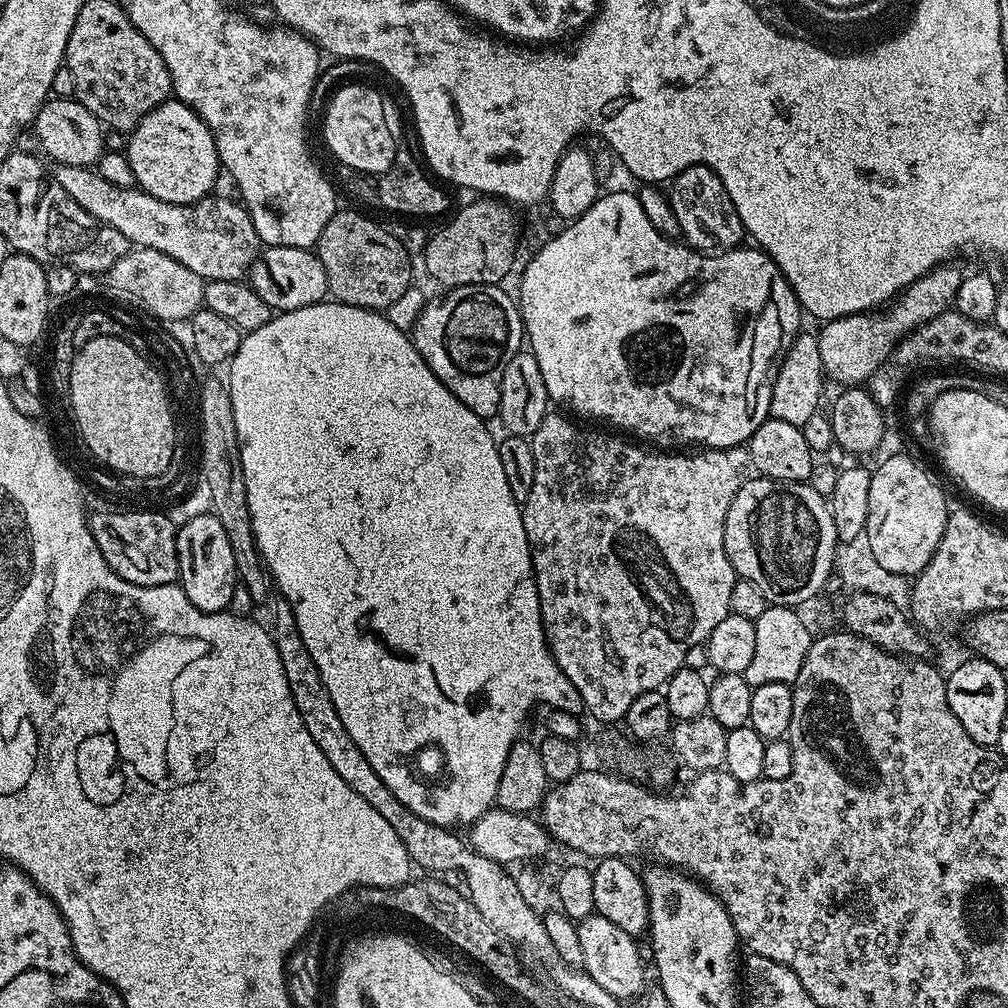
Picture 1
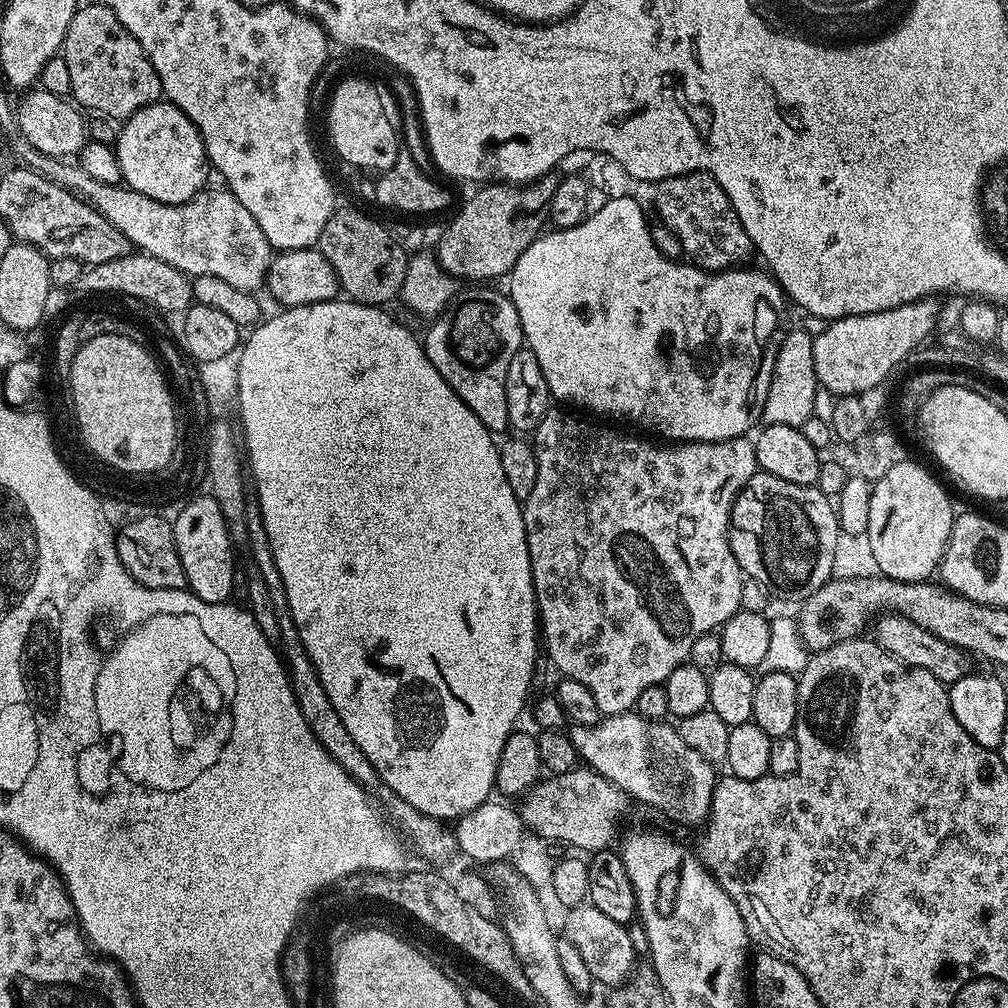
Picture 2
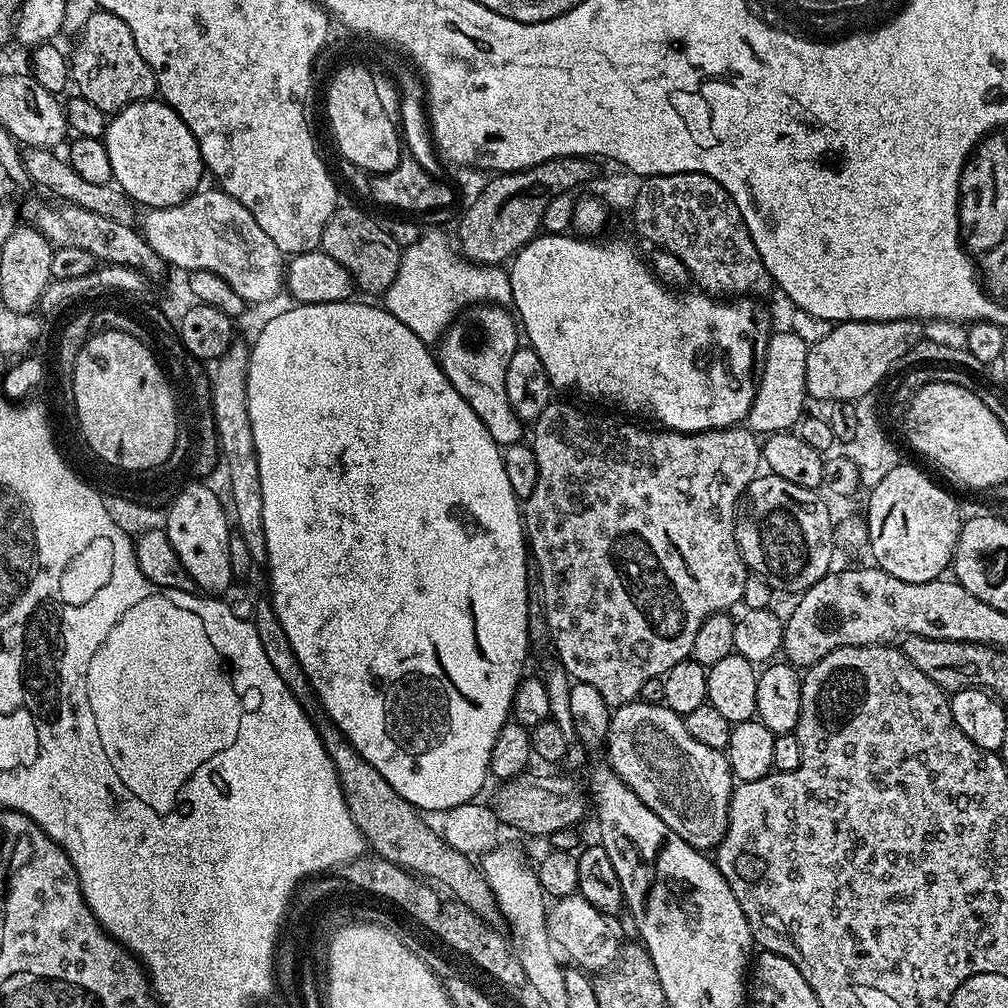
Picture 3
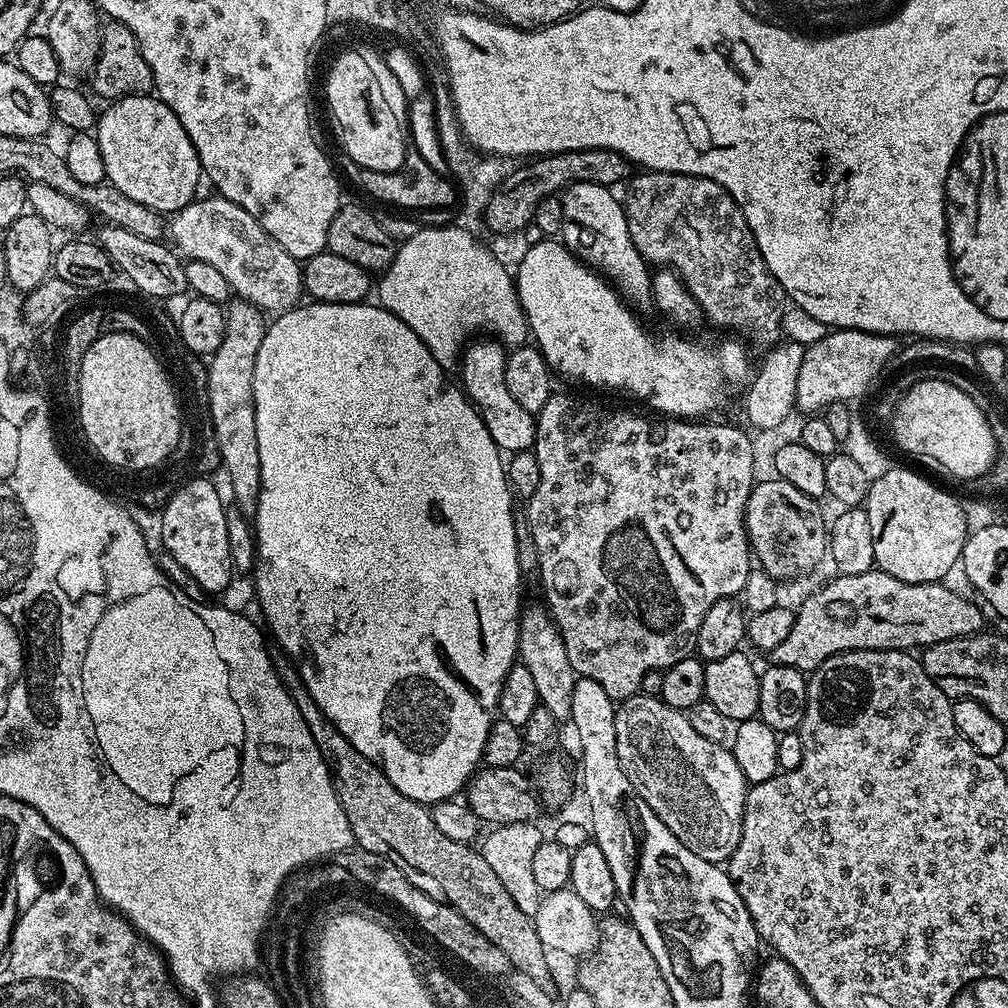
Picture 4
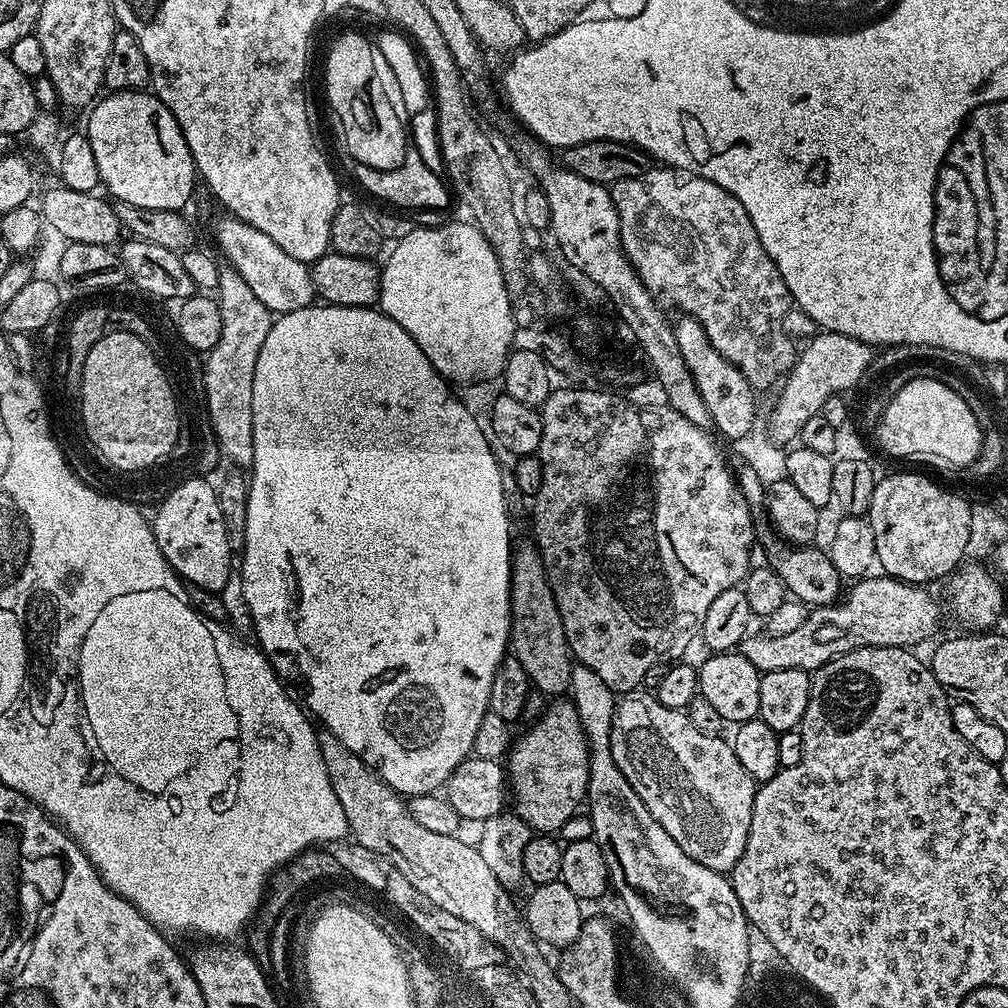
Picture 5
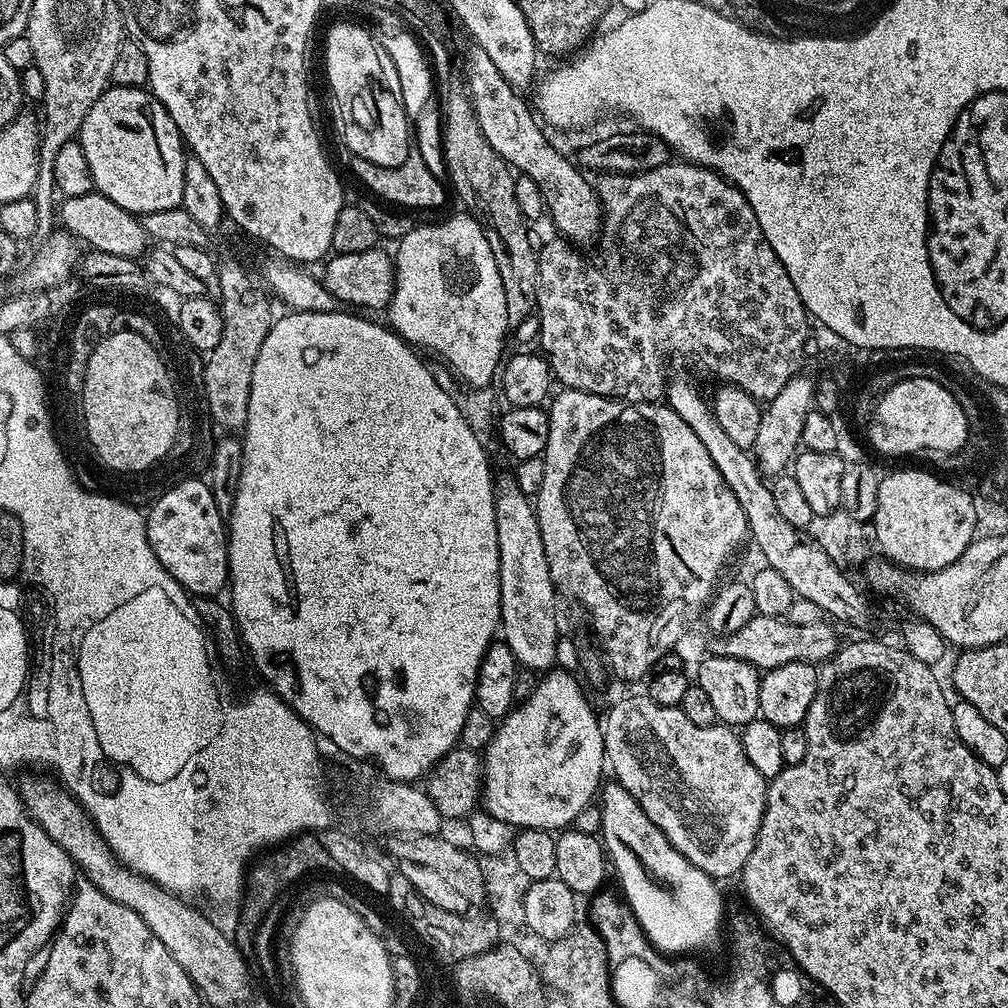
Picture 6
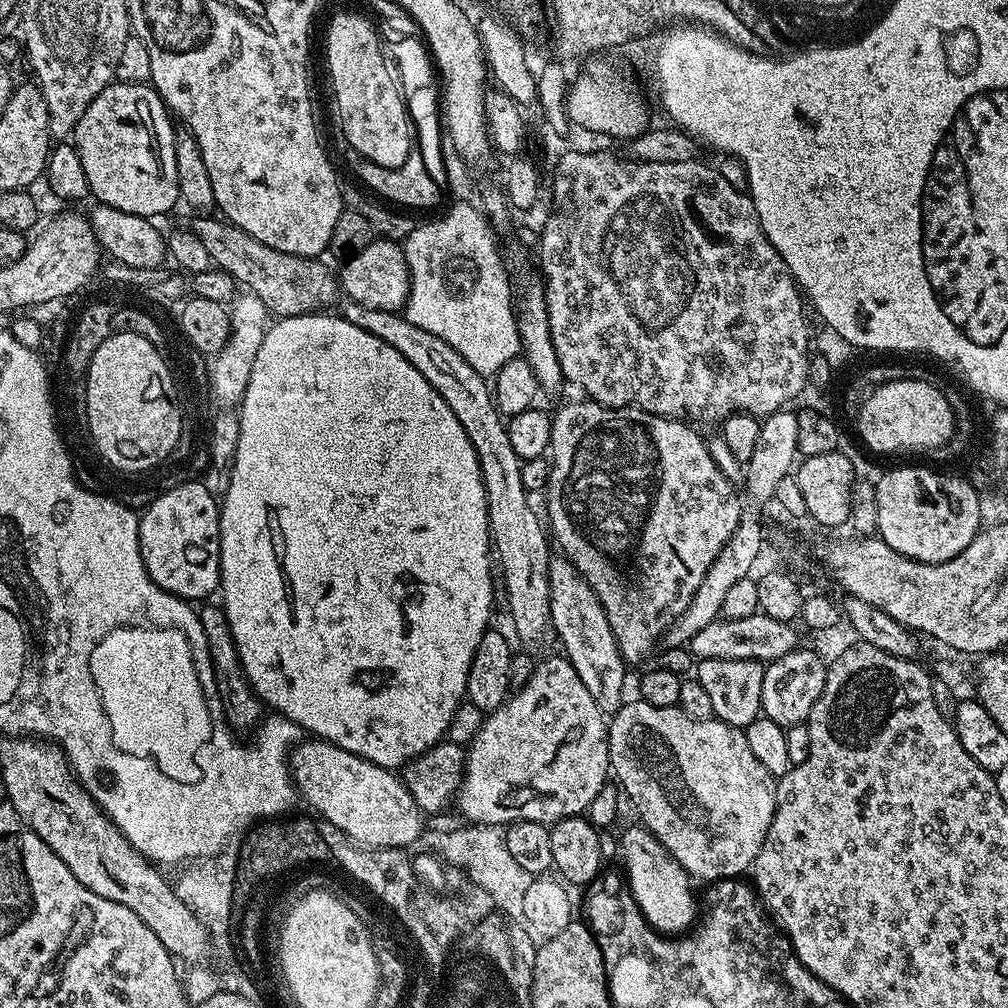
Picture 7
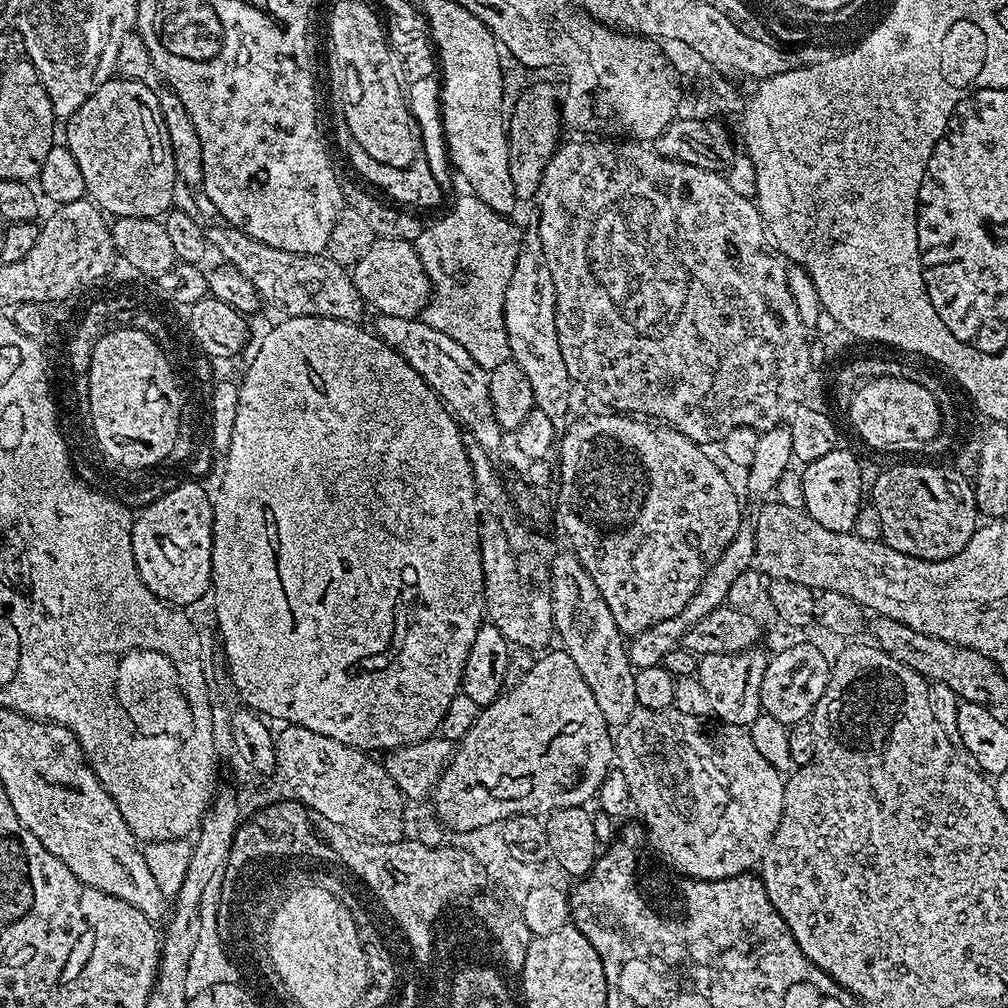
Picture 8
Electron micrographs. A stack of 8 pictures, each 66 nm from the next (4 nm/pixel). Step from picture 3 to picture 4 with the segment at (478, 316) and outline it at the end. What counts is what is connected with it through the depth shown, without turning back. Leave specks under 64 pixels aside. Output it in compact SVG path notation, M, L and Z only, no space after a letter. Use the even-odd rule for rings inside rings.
M476 338L465 347L459 361L462 391L471 400L476 411L480 413L486 430L490 430L490 438L494 438L496 447L501 453L530 452L536 446L536 416L522 410L518 402L506 390L504 381L505 345L496 338Z

